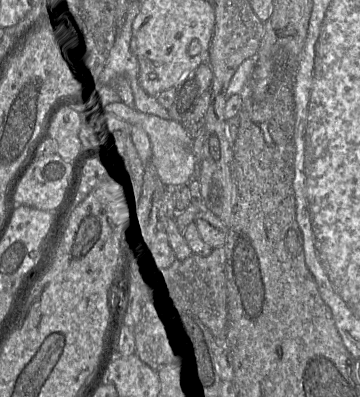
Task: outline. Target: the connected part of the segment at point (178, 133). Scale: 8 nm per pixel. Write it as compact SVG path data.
M112 104L99 110L108 115L127 121L129 125L140 125L147 133L153 154L153 164L163 184L168 189L187 185L193 178L196 159L193 153L193 138L179 122L162 119L155 115L145 114L135 109L128 109L124 104Z

